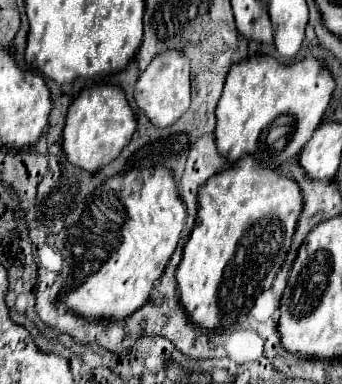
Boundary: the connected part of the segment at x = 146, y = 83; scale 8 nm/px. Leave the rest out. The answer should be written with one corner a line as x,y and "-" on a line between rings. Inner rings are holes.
176,49
158,53
148,69
140,73
134,89
134,99
154,127
170,127
176,123
190,107
190,61

